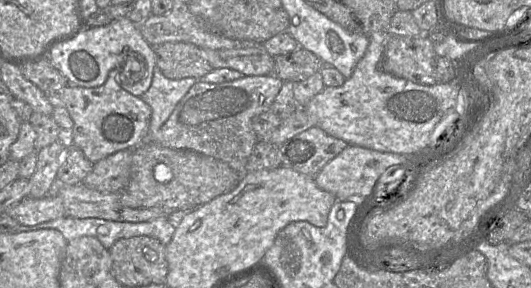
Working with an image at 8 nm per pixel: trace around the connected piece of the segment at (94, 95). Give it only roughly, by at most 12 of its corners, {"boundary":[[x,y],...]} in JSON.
{"boundary":[[68,84],[64,145],[92,163],[147,139],[151,107],[120,86]]}

